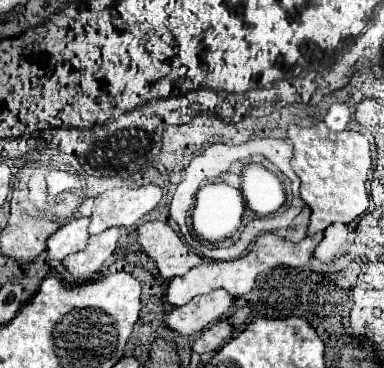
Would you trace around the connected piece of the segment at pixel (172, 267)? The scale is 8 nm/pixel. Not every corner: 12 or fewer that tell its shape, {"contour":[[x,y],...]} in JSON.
{"contour":[[167,222],[137,228],[141,250],[163,278],[183,276],[199,256]]}

